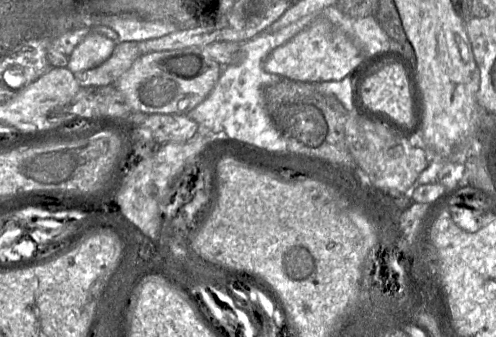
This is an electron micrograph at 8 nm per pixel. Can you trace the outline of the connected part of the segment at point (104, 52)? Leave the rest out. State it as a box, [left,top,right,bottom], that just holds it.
[67,33,115,72]

